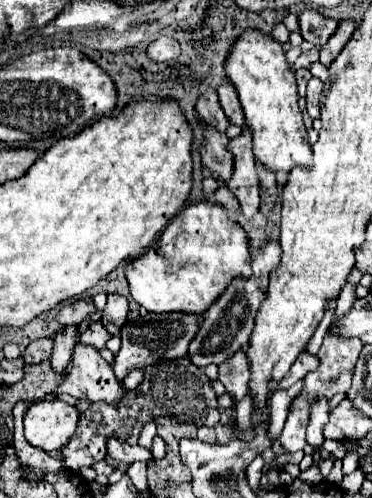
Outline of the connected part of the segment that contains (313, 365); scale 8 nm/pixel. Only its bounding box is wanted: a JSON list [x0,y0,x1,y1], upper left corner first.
[277,351,319,389]

